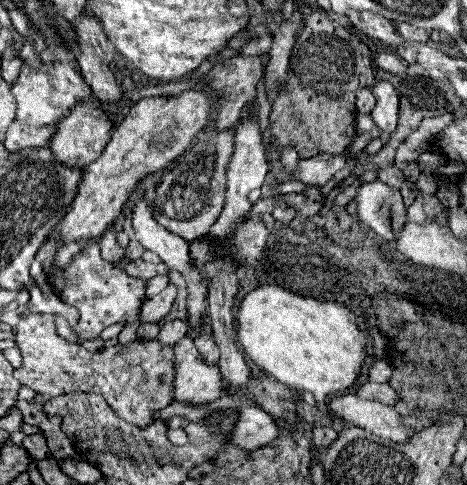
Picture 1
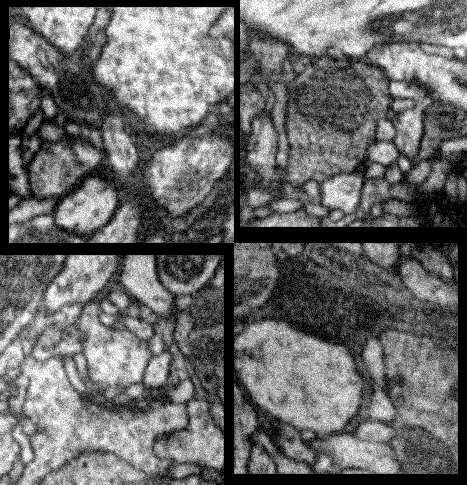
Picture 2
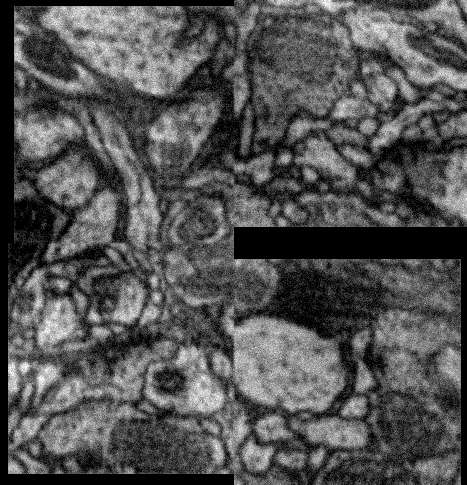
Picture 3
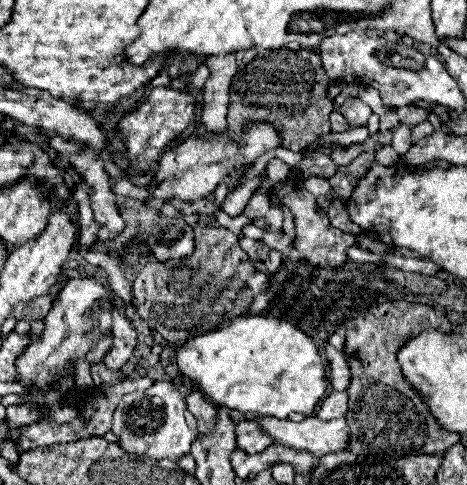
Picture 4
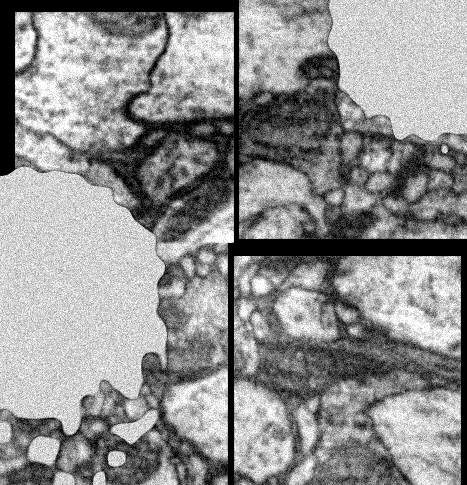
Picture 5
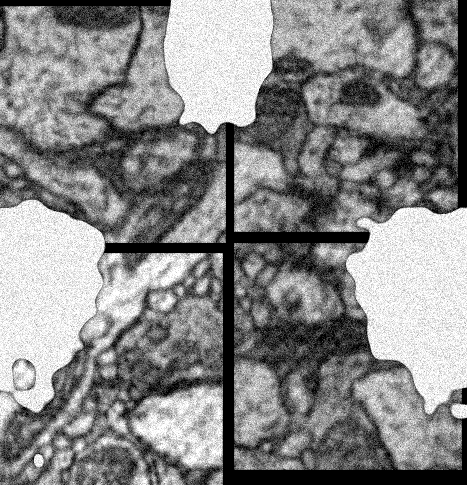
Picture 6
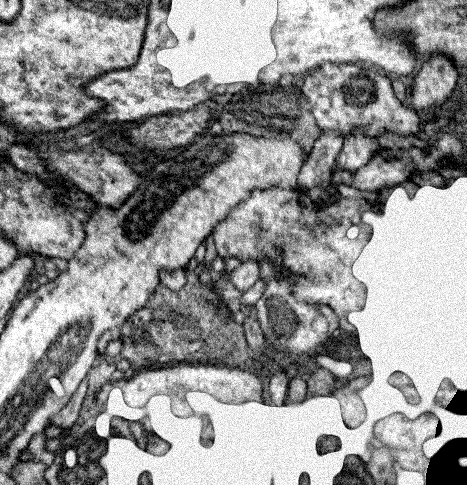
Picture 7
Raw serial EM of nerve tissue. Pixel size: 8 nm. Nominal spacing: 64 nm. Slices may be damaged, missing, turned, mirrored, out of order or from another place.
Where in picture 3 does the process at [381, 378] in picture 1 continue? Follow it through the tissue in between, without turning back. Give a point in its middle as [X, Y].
[363, 382]

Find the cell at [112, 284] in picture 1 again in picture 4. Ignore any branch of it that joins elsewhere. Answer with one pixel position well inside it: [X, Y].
[95, 356]

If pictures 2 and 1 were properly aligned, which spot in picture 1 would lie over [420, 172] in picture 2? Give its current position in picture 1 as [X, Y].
[402, 140]

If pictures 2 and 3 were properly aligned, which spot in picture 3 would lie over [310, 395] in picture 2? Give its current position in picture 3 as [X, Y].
[306, 380]

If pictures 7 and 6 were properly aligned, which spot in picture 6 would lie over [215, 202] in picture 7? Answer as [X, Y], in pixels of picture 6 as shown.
[210, 226]

